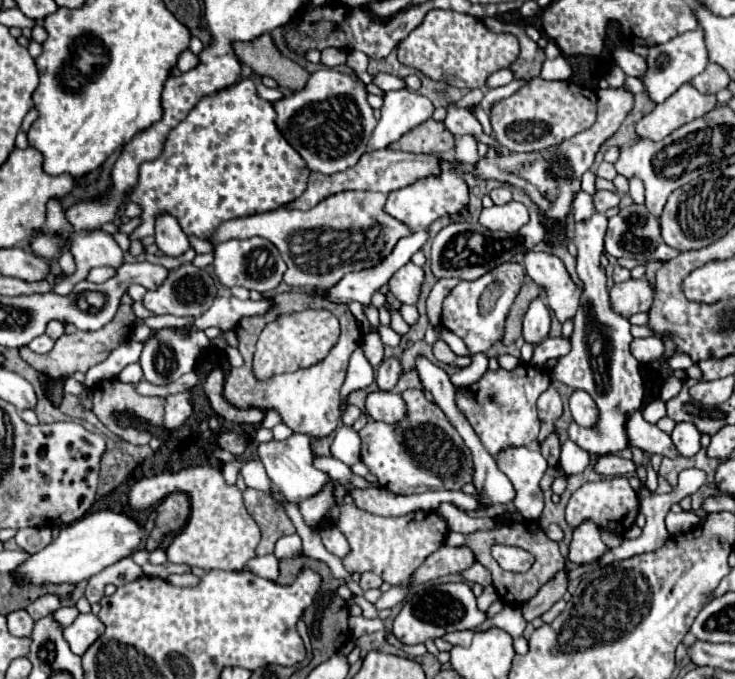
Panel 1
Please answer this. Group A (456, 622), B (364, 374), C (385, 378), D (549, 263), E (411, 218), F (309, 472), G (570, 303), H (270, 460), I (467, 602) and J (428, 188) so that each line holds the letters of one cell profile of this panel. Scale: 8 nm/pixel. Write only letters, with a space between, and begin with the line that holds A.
A I
B
C
D G
E J
F H

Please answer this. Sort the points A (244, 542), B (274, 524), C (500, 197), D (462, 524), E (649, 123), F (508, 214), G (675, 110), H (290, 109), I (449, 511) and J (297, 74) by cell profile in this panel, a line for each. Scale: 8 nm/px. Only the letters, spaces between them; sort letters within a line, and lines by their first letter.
A
B
C
D I
E G
F
H
J

